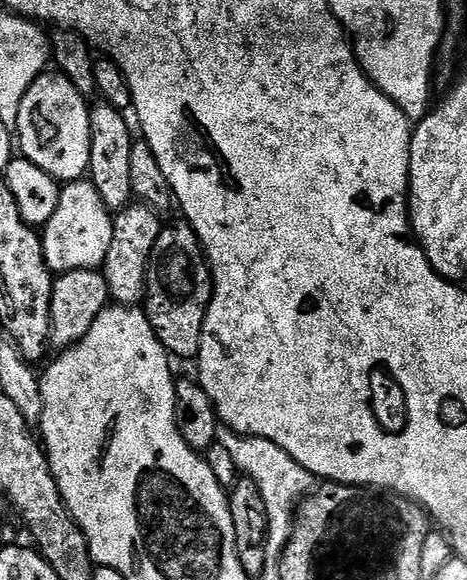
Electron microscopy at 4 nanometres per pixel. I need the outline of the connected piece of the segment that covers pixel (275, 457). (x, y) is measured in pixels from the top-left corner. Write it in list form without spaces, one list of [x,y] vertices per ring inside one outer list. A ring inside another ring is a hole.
[[[224,423],[216,428],[216,443],[229,450],[238,471],[255,480],[266,501],[268,514],[268,542],[280,543],[290,538],[293,520],[298,504],[312,491],[315,484],[313,474],[307,472],[302,465],[273,441],[265,437],[247,437],[237,434]]]

